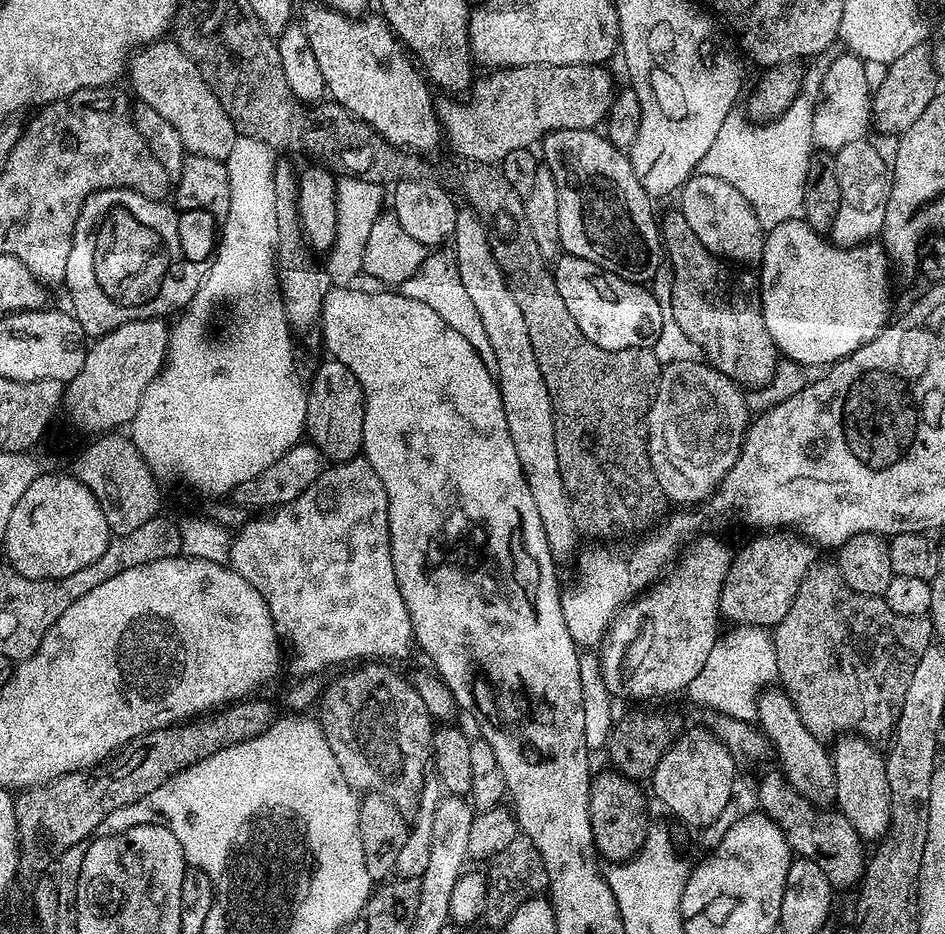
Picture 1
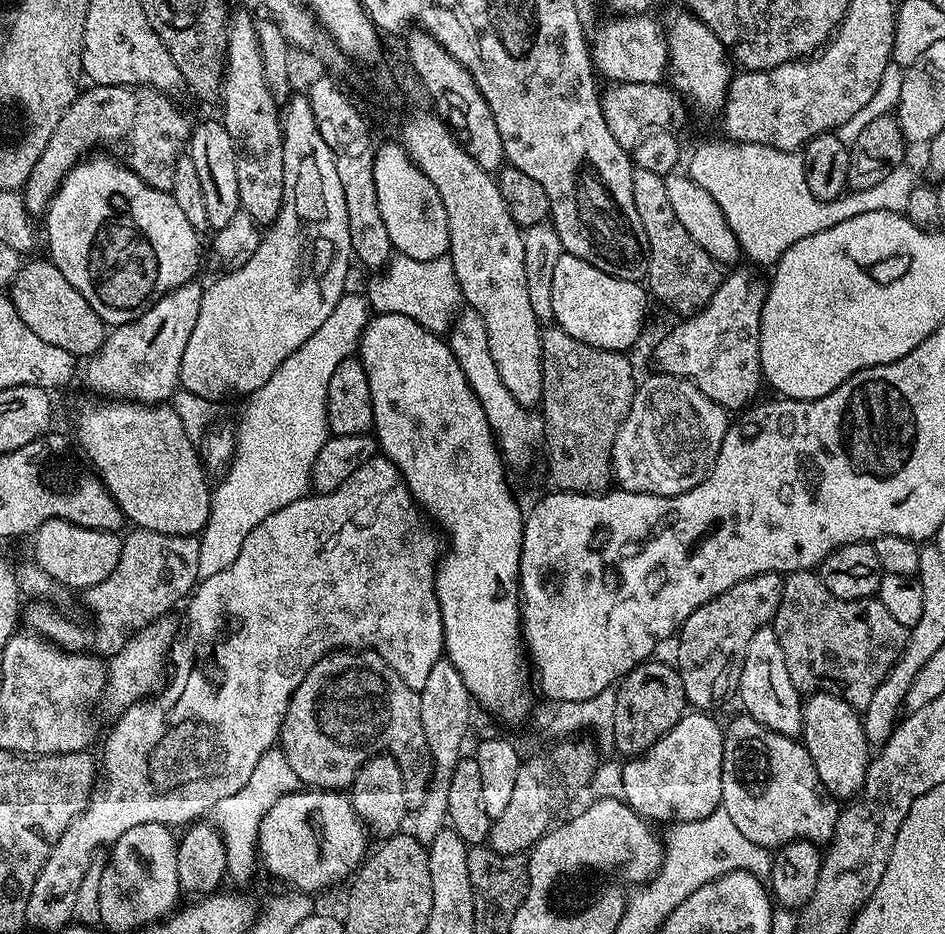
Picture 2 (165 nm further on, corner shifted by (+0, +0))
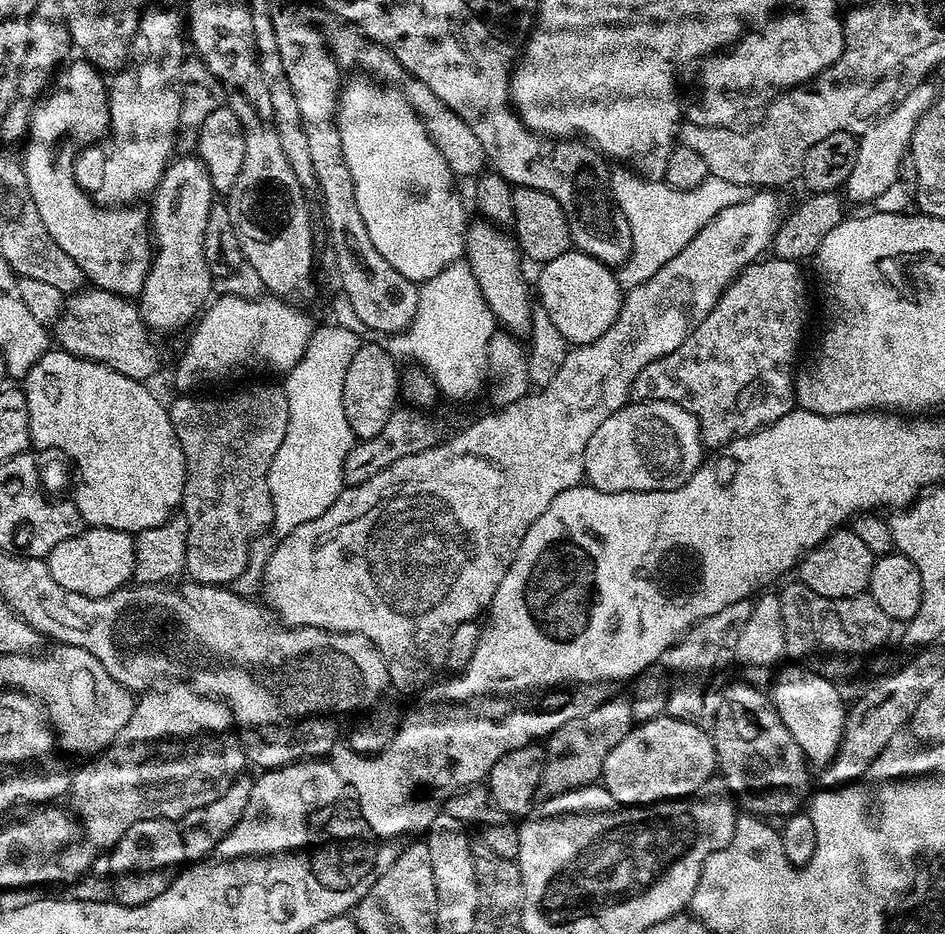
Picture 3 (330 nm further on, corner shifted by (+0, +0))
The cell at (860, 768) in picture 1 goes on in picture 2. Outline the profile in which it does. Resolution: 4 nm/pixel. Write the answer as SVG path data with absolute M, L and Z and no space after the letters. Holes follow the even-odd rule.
M813 692L803 701L803 706L802 743L814 762L814 770L818 770L818 778L822 778L822 786L837 798L855 797L864 785L870 759L861 713L834 692Z

